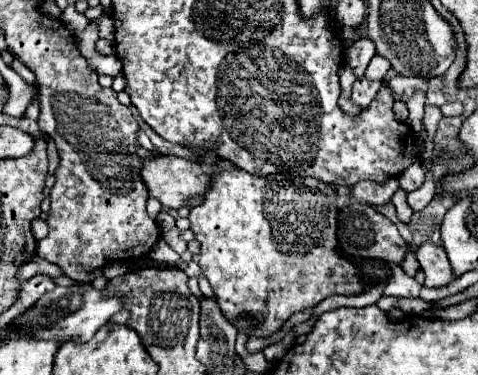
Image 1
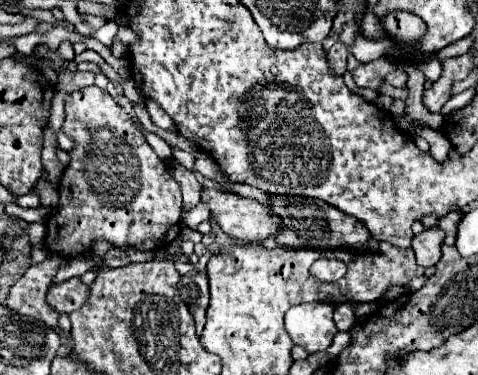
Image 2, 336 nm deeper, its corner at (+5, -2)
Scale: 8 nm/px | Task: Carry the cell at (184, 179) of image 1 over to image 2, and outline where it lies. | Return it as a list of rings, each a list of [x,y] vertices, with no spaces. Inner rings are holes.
[[[202,190],[202,202],[206,202],[212,208],[212,218],[220,224],[220,228],[242,242],[264,242],[268,236],[274,236],[280,232],[280,224],[272,220],[272,210],[256,200],[242,198],[224,190]]]

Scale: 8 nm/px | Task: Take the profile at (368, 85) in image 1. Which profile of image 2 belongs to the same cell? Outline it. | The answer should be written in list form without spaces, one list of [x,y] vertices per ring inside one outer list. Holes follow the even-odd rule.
[[[380,58],[380,60],[368,62],[368,64],[360,64],[356,70],[352,70],[352,78],[362,88],[378,90],[378,86],[386,78],[386,74],[392,70],[396,70],[396,64],[390,64],[390,60]]]

